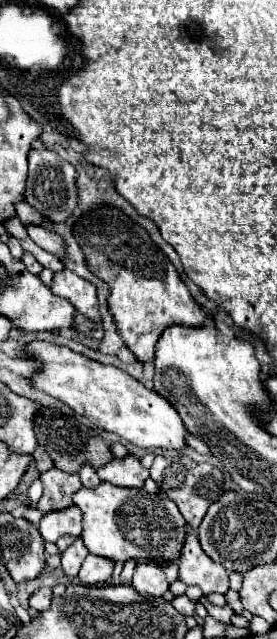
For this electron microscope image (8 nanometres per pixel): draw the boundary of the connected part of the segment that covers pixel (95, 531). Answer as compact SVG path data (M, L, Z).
M109 483L97 487L81 487L73 495L73 503L83 511L83 541L89 553L125 563L127 559L175 561L185 539L185 519L177 505L165 493L143 497L141 489L125 489Z

